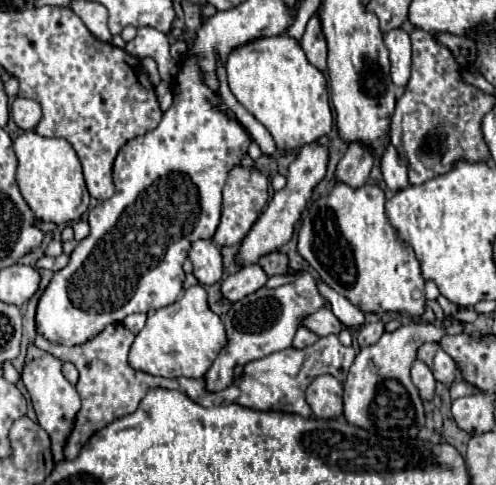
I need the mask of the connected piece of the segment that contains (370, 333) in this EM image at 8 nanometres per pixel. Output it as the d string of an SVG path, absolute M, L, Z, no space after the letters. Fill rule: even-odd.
M383 322L365 324L365 326L359 330L359 336L357 336L359 348L363 348L363 346L373 346L381 336L383 336Z

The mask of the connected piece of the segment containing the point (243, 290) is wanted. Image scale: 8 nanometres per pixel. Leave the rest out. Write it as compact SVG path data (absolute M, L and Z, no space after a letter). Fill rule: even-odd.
M251 264L241 268L239 272L227 276L227 280L221 282L221 294L229 300L229 302L237 302L241 298L245 298L247 294L253 294L255 290L259 290L261 286L265 286L267 282L267 274L259 264Z

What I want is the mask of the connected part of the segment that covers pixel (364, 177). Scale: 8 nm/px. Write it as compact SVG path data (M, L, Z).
M351 142L345 156L337 164L335 182L343 182L347 186L363 186L369 180L369 172L373 168L373 154L359 142Z

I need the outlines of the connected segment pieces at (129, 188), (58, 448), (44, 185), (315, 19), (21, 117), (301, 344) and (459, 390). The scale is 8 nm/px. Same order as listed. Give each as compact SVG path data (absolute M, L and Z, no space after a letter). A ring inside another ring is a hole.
M187 54L181 62L179 62L179 72L173 80L173 104L169 110L163 112L163 118L159 122L159 126L139 138L133 138L131 142L127 142L117 158L115 158L115 164L113 164L113 182L115 182L115 194L109 198L109 200L103 200L99 202L95 208L89 210L89 226L91 226L91 232L85 240L81 240L75 250L71 252L69 256L69 264L55 272L55 276L51 278L51 282L47 284L47 288L43 290L41 298L39 298L39 304L37 304L37 312L35 312L35 330L37 334L41 334L43 338L47 338L49 342L53 344L61 344L61 346L77 346L77 344L83 344L87 340L91 340L95 334L99 334L105 326L109 324L115 324L115 322L121 322L125 316L133 314L133 312L151 312L151 310L159 310L163 306L169 306L171 302L177 300L177 296L181 294L183 290L183 280L185 280L185 274L183 274L183 262L187 258L187 250L189 246L199 240L199 238L213 238L215 230L217 230L217 224L219 224L219 216L221 216L221 190L223 190L223 184L227 180L227 174L241 164L241 158L247 154L247 148L251 144L251 136L249 132L235 120L235 118L229 118L227 112L215 108L215 104L211 104L211 98L213 96L219 96L219 92L213 92L205 80L203 80L203 72L199 68L199 58L197 56L191 56Z
M29 346L27 350L27 360L25 360L25 368L23 368L23 382L27 392L31 394L31 402L39 420L39 426L49 434L51 438L51 450L53 450L53 458L55 462L63 460L63 444L73 428L73 420L81 408L81 400L79 394L75 390L75 386L71 386L65 376L61 374L61 360L57 360L55 356L39 350L37 346Z
M25 132L13 142L17 154L17 184L31 212L53 224L69 224L79 220L89 208L89 192L81 172L81 162L73 146L65 138L43 138L35 132Z
M317 12L307 22L305 34L301 38L301 46L303 46L309 62L313 66L317 66L319 70L325 72L325 68L327 68L327 42L325 42L325 36L323 36L319 14Z
M15 98L11 104L11 118L21 130L33 130L41 120L41 106L29 98Z
M299 326L297 334L295 334L295 340L293 340L293 346L295 346L295 348L305 348L305 346L315 344L317 340L319 340L319 336L317 336L315 332L307 330L305 326Z
M455 382L453 386L451 386L451 398L455 400L455 398L459 398L461 394L477 394L479 392L479 388L477 386L471 386L471 384L467 384L467 382Z

